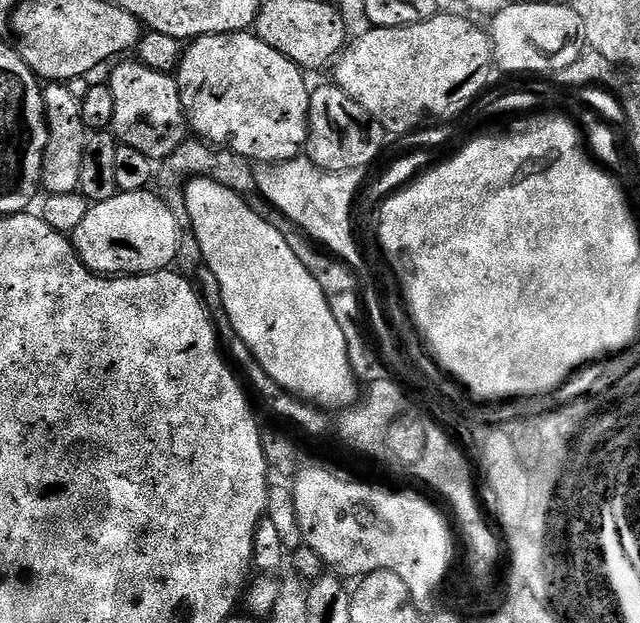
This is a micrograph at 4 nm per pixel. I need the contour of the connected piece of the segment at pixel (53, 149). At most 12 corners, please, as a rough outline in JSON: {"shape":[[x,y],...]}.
{"shape":[[69,83],[43,87],[49,195],[82,187],[88,129]]}

